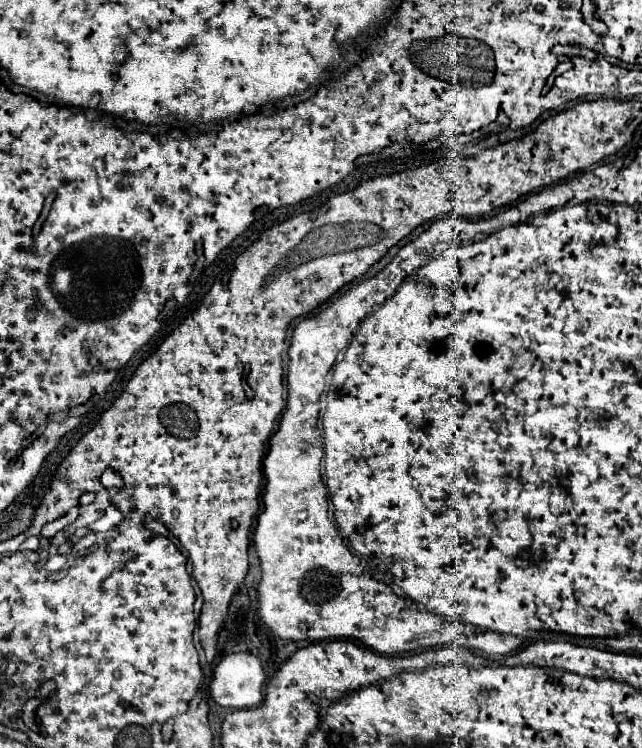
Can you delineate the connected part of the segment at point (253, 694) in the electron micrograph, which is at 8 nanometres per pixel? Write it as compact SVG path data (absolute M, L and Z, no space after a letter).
M233 653L219 661L209 685L211 697L221 707L247 709L263 701L265 671L251 653Z

